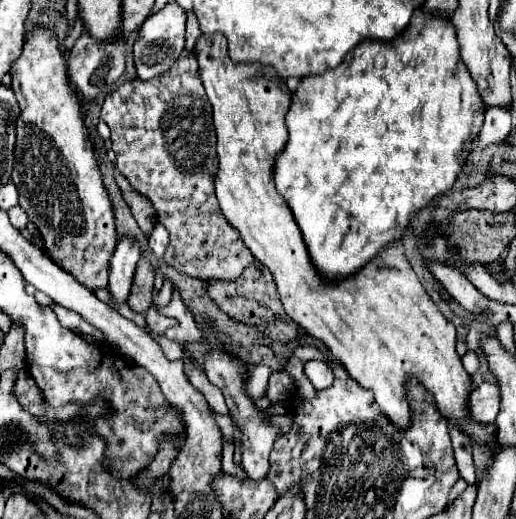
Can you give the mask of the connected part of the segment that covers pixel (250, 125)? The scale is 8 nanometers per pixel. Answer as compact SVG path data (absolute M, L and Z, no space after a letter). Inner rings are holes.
M220 32L202 34L198 38L196 58L202 84L214 110L220 160L216 196L220 208L228 222L240 232L256 260L272 272L286 314L310 336L324 342L332 356L344 364L348 374L362 388L374 392L382 414L400 430L412 424L406 384L410 378L416 378L432 392L442 416L476 446L490 450L494 456L498 450L496 426L472 422L468 414L472 378L456 352L456 328L442 316L420 284L416 272L404 258L402 244L392 242L358 274L342 282L324 284L314 270L300 228L272 182L274 158L288 140L284 116L290 108L292 92L286 88L286 82L280 80L270 66L232 62L228 40ZM246 158L248 170L236 170Z

